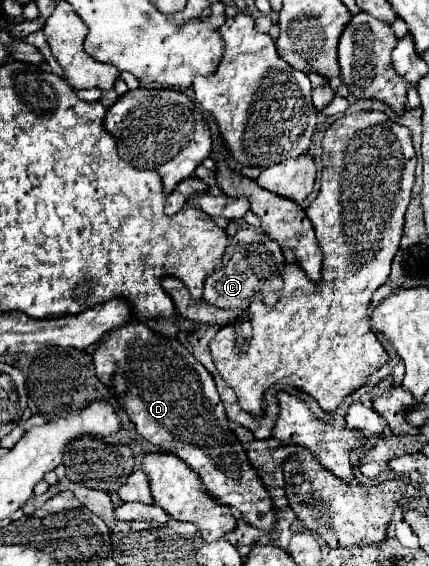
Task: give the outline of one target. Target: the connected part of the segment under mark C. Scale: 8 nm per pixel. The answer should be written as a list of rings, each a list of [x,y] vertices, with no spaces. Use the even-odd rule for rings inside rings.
[[[239,229],[235,237],[231,237],[231,243],[227,247],[223,267],[209,275],[205,281],[205,295],[203,299],[219,309],[241,309],[245,311],[251,301],[261,295],[265,305],[273,307],[279,299],[279,293],[283,289],[283,267],[285,267],[285,257],[281,247],[271,241],[263,231],[255,229]],[[257,259],[261,259],[261,267],[257,267]]]

